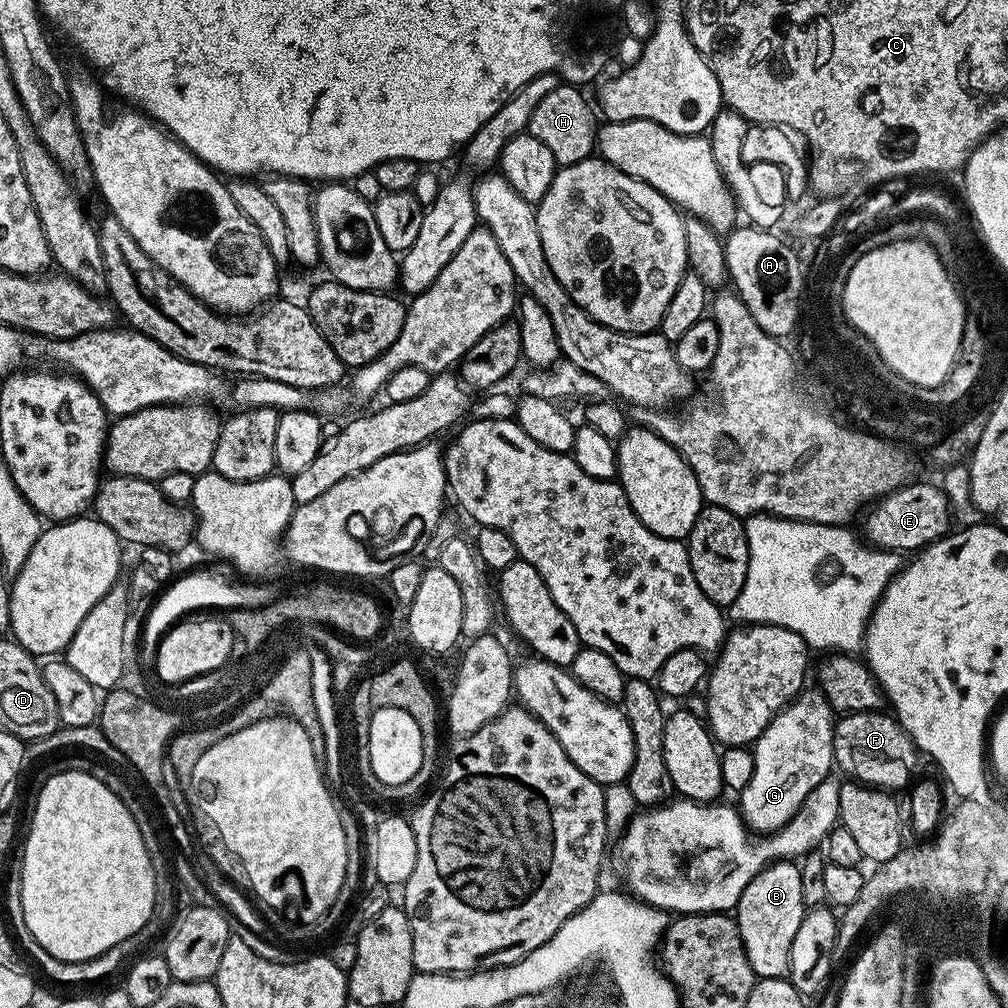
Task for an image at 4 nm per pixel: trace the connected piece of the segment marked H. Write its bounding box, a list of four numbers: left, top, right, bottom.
[526,82,598,166]

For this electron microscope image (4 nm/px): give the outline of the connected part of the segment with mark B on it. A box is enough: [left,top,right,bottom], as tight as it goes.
[734,860,806,977]

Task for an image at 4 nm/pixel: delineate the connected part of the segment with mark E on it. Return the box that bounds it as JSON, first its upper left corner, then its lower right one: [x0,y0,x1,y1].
[863,482,952,552]

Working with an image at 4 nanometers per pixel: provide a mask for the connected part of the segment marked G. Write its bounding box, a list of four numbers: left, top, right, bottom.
[738,691,834,834]

